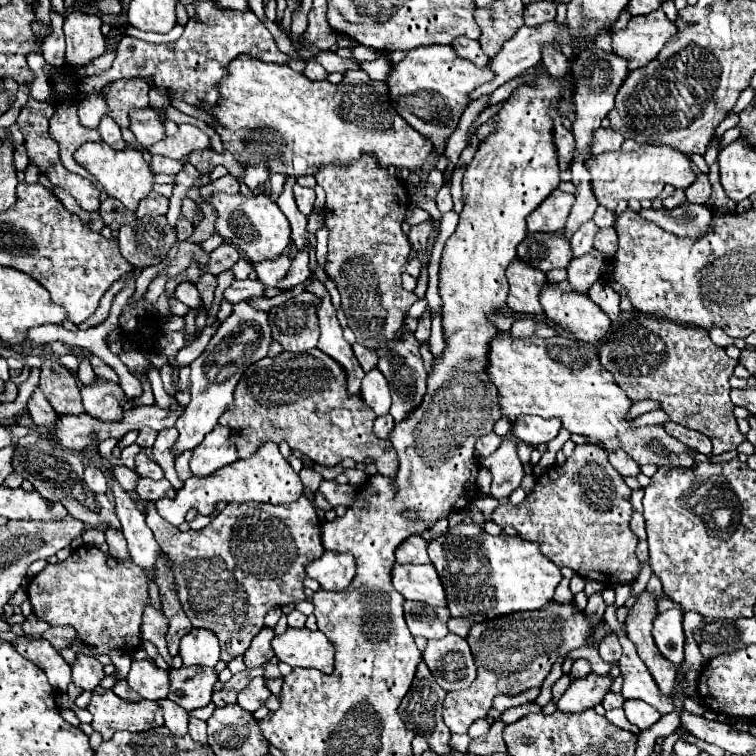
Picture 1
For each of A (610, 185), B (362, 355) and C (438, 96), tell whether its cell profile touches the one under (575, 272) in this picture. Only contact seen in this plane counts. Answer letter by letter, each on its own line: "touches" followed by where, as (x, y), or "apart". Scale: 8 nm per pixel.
A: apart
B: apart
C: apart

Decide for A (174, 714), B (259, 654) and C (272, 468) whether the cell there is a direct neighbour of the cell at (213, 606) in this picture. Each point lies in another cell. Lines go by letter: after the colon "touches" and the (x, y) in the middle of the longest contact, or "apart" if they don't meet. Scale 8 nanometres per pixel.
A: apart
B: touches (251, 640)
C: touches (266, 502)

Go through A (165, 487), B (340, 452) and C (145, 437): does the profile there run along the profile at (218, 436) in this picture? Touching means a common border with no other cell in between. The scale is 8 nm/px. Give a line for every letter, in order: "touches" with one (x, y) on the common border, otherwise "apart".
A: apart
B: touches (229, 437)
C: apart

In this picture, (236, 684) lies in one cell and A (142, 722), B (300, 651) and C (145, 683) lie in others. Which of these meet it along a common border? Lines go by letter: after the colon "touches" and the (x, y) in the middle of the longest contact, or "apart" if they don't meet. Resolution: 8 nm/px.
A: apart
B: apart
C: apart

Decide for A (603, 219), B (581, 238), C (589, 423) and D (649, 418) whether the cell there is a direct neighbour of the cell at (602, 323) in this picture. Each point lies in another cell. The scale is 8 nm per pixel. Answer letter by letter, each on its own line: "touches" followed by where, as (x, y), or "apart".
A: apart
B: apart
C: touches (577, 338)
D: apart

